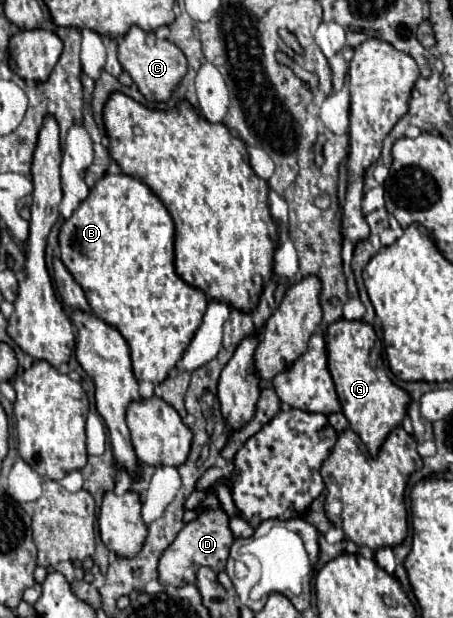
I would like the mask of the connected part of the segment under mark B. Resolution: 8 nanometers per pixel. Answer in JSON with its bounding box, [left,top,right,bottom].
[59,173,207,385]

